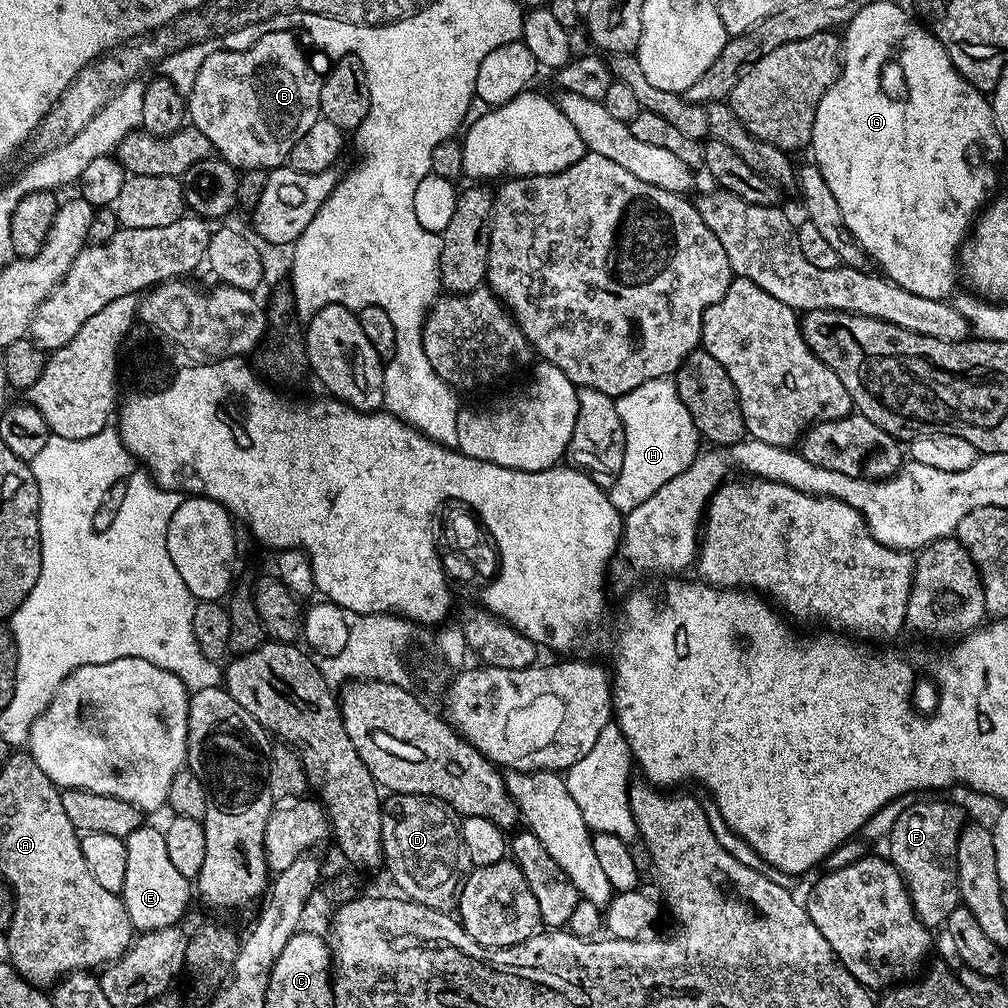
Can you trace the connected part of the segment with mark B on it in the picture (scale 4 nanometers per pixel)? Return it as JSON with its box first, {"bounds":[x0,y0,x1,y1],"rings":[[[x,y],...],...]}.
{"bounds":[186,31,321,170],"rings":[[[291,31],[268,32],[241,52],[215,52],[202,62],[194,86],[186,94],[186,116],[191,127],[210,138],[215,155],[237,170],[271,170],[285,163],[294,142],[314,126],[320,114],[321,73],[312,69]]]}

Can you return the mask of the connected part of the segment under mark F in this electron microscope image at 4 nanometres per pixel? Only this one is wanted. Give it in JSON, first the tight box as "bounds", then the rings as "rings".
{"bounds":[886,800,966,930],"rings":[[[924,800],[921,804],[909,803],[901,817],[894,822],[893,830],[886,839],[890,862],[900,872],[904,879],[904,889],[912,899],[912,909],[915,910],[917,918],[924,923],[929,930],[947,925],[950,914],[961,907],[960,883],[956,873],[956,847],[960,837],[960,829],[966,823],[965,817],[960,817],[960,812],[952,804],[944,800]]]}

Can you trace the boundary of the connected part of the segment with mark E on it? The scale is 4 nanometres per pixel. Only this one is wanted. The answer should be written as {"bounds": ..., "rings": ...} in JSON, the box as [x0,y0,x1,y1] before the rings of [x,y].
{"bounds":[122,827,194,932],"rings":[[[138,827],[124,837],[124,845],[126,882],[122,899],[133,929],[149,932],[179,925],[184,911],[188,908],[188,899],[194,896],[194,888],[189,880],[178,874],[174,862],[170,862],[170,854],[166,854],[166,838],[163,831],[159,827]]]}

